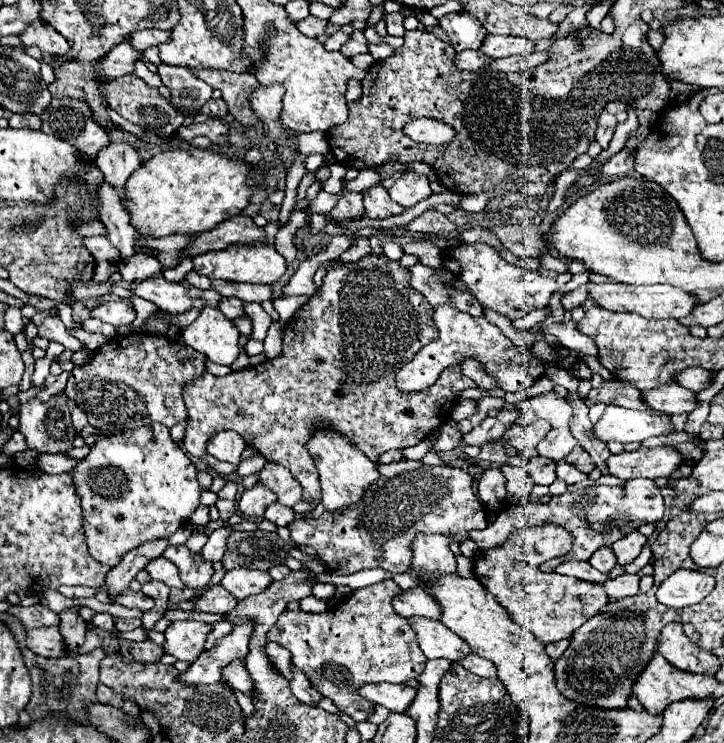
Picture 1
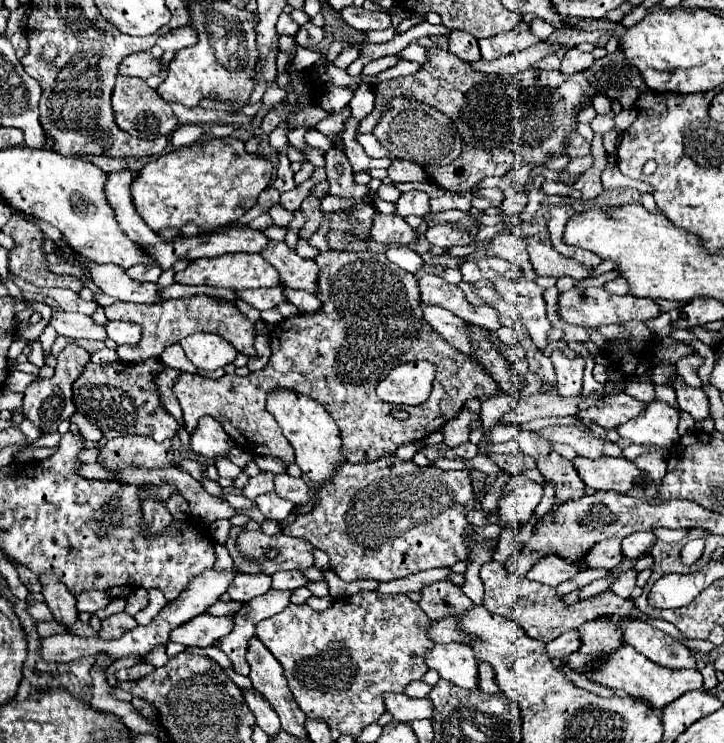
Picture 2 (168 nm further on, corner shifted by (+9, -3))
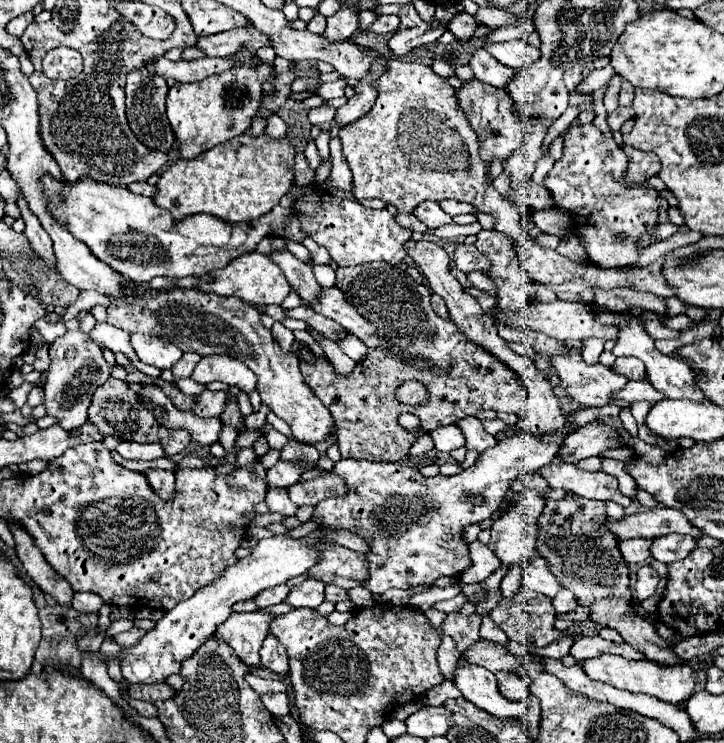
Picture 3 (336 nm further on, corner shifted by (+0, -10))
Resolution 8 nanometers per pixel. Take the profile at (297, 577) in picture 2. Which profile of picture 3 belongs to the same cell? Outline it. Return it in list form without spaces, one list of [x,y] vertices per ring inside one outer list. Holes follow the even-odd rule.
[[[328,584],[326,600],[330,600],[330,602],[344,602],[344,600],[350,600],[350,598],[348,598],[348,590],[344,590],[344,588],[336,586],[336,584]]]

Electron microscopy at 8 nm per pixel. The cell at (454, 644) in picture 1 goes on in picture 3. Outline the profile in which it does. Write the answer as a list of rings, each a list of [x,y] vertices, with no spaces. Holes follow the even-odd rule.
[[[476,664],[458,668],[454,682],[456,682],[456,686],[460,688],[460,692],[464,694],[466,700],[470,700],[478,708],[486,710],[488,714],[492,714],[496,718],[502,718],[502,720],[524,722],[526,712],[528,712],[526,704],[506,700],[500,694],[500,690],[496,686],[496,678],[490,670],[486,670],[482,666],[476,666]]]

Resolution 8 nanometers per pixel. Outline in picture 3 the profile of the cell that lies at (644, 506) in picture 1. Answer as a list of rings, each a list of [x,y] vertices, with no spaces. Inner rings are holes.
[[[658,506],[654,510],[644,510],[640,514],[612,520],[608,518],[608,528],[618,536],[618,540],[630,540],[630,538],[658,538],[672,532],[684,532],[688,536],[700,538],[696,528],[684,520],[682,512],[676,512],[672,508]]]

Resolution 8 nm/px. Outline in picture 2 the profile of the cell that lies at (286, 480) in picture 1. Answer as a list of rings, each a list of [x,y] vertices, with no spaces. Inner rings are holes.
[[[287,473],[275,475],[275,493],[281,499],[291,501],[293,505],[305,505],[305,503],[311,501],[307,483],[303,479],[295,479],[295,477],[287,475]]]

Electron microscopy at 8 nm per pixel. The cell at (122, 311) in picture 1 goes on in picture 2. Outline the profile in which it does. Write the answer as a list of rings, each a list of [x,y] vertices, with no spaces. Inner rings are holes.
[[[107,321],[105,323],[107,335],[117,343],[127,343],[127,345],[137,345],[141,337],[141,329],[137,323],[127,323],[127,321]]]

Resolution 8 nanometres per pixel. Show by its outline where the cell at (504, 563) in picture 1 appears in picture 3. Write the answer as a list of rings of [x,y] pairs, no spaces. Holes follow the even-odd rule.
[[[520,588],[520,592],[512,598],[512,600],[500,600],[500,604],[490,612],[490,618],[494,620],[494,624],[506,632],[506,636],[514,642],[520,644],[534,644],[534,646],[548,646],[552,644],[556,638],[566,636],[564,632],[554,628],[554,606],[552,600],[546,596],[540,596],[536,592],[532,592],[530,588]]]

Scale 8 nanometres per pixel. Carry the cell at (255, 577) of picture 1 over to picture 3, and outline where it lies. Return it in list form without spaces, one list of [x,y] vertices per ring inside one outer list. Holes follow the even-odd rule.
[[[282,584],[282,586],[268,588],[268,590],[260,592],[260,596],[256,596],[254,600],[256,600],[258,608],[268,608],[268,606],[274,606],[274,604],[284,602],[284,600],[286,600],[286,596],[288,596],[288,592],[290,592],[290,588],[288,588],[286,584]]]

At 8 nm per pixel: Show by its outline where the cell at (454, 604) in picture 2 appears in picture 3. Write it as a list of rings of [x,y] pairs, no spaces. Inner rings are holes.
[[[458,612],[448,614],[446,622],[444,622],[444,632],[448,636],[454,638],[456,642],[456,650],[460,654],[464,654],[472,644],[476,644],[480,640],[480,616],[472,614],[472,616],[462,616]]]

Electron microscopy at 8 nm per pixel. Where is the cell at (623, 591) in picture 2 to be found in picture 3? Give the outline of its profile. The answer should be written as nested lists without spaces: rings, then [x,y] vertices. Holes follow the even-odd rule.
[[[648,564],[640,566],[638,578],[636,578],[636,598],[646,600],[646,598],[654,596],[658,582],[660,582],[660,576],[654,572],[652,566],[648,566]]]

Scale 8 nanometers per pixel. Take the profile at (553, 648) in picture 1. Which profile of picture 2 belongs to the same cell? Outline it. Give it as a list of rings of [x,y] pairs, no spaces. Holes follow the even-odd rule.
[[[577,631],[563,633],[561,637],[557,637],[557,639],[553,639],[551,643],[545,645],[547,655],[549,655],[551,659],[563,659],[563,657],[571,655],[573,647],[579,647],[579,635],[577,635]]]

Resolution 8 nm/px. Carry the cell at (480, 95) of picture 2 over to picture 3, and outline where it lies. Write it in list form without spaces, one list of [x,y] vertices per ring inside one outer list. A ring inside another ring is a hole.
[[[472,80],[472,82],[464,82],[462,90],[458,90],[458,102],[460,102],[470,126],[478,132],[480,152],[482,152],[486,164],[490,164],[492,158],[506,160],[512,152],[516,152],[516,148],[520,146],[516,140],[522,138],[520,134],[524,134],[524,130],[518,128],[518,120],[516,120],[516,114],[512,108],[514,100],[508,96],[508,92],[492,88],[488,84],[480,84],[478,80]]]

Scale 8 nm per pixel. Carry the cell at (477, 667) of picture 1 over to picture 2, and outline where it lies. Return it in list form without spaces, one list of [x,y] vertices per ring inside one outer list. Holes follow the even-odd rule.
[[[479,663],[479,689],[485,693],[497,693],[497,681],[493,675],[493,667],[489,663]]]

